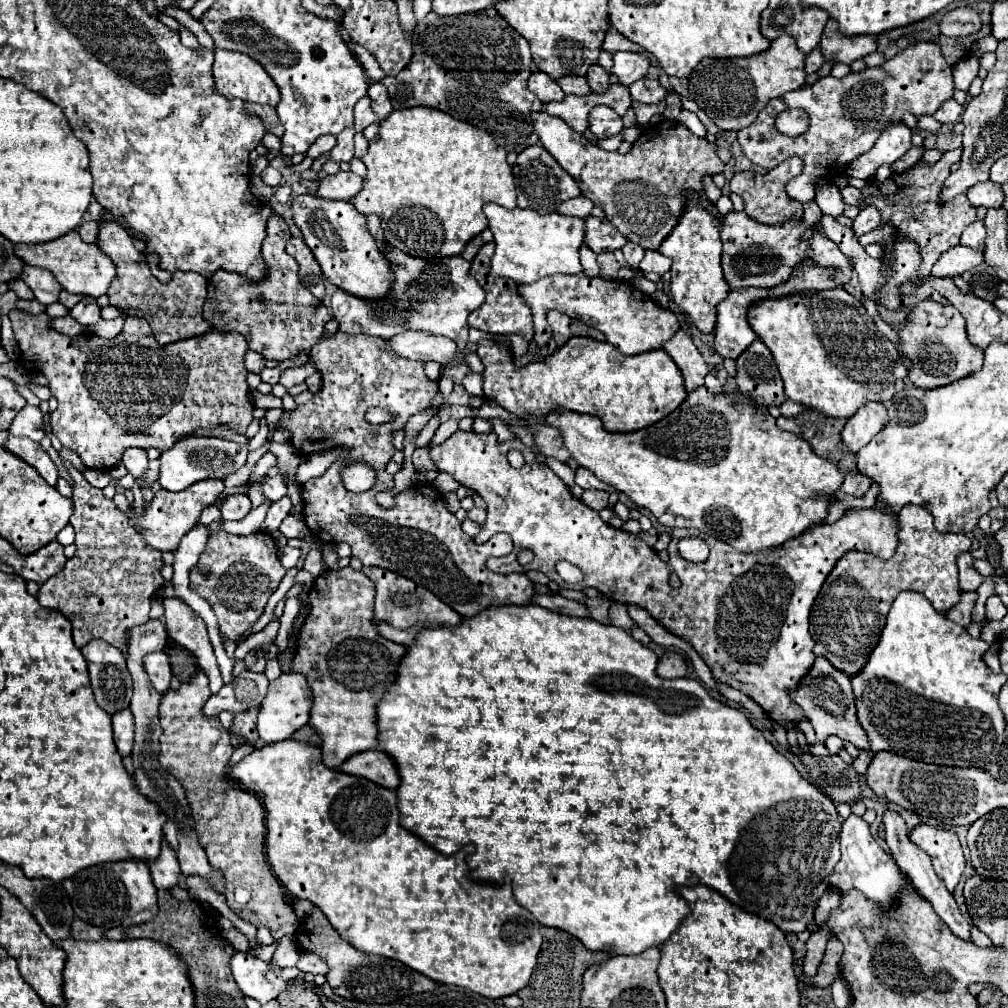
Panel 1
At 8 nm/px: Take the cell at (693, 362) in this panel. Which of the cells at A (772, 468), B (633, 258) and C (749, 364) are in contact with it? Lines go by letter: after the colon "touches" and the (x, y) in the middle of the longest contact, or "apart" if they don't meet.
A: touches (695, 389)
B: apart
C: apart

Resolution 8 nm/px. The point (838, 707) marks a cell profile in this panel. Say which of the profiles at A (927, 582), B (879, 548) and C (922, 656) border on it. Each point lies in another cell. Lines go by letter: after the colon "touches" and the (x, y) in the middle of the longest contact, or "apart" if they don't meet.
A: touches (833, 664)
B: touches (796, 686)
C: touches (856, 716)

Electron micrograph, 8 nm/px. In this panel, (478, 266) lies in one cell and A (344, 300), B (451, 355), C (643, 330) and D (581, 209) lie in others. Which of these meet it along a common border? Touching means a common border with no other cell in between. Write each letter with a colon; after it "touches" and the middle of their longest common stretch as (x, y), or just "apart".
A: touches (481, 288)
B: apart
C: touches (529, 308)
D: apart

